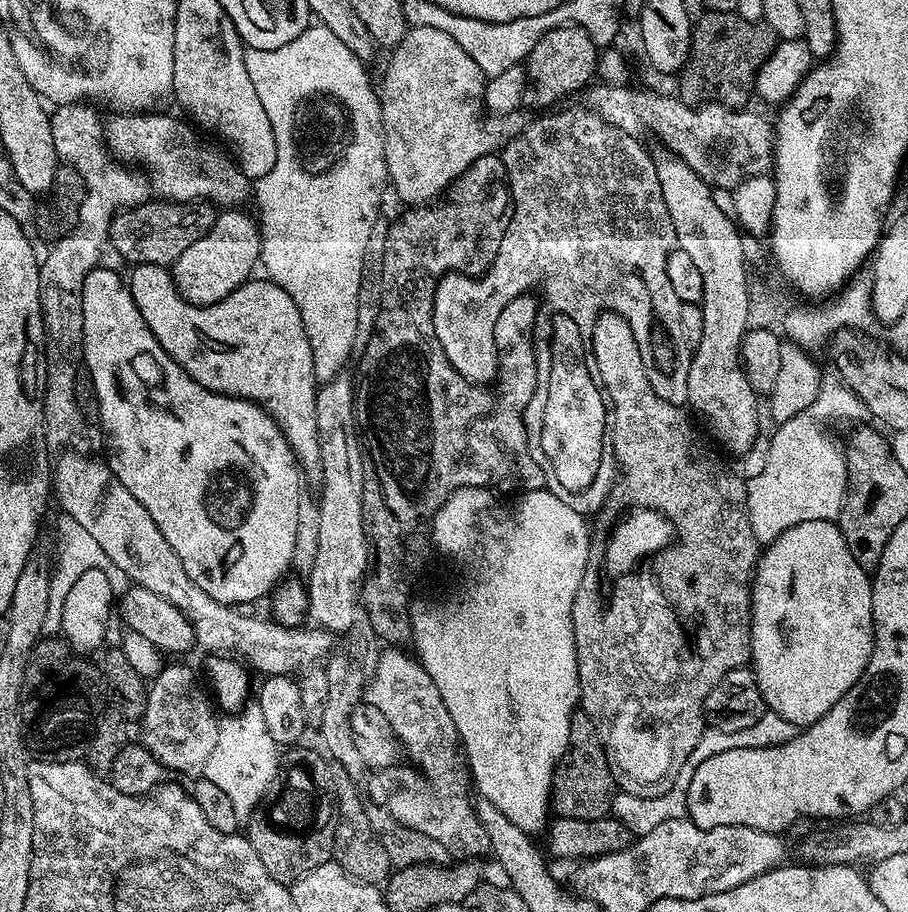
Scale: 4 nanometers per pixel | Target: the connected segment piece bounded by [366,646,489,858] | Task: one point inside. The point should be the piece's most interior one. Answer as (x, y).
(408, 701)

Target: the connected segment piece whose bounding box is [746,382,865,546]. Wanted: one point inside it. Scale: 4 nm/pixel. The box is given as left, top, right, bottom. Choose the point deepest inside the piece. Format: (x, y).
(789, 490)

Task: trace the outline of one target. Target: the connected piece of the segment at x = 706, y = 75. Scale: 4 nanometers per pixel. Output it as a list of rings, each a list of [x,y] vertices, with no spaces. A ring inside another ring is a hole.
[[[705,11],[703,15],[704,17],[702,17],[701,20],[697,19],[695,21],[694,27],[692,29],[692,51],[688,53],[688,61],[685,62],[684,67],[681,68],[678,73],[678,79],[680,79],[680,92],[678,91],[679,99],[683,100],[684,103],[693,106],[701,106],[703,104],[711,104],[715,102],[728,108],[743,109],[745,105],[748,104],[746,103],[747,100],[750,98],[753,99],[754,89],[756,86],[756,72],[759,70],[762,64],[767,61],[768,56],[771,54],[776,44],[778,43],[778,38],[763,23],[755,24],[754,22],[746,22],[746,18],[737,16],[735,12]]]

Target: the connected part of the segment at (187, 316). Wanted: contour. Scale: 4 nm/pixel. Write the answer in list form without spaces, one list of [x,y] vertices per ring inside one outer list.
[[[137,264],[131,269],[132,277],[126,283],[138,306],[138,314],[146,318],[150,334],[170,354],[194,382],[206,386],[206,390],[223,396],[237,396],[251,400],[271,414],[279,424],[286,442],[296,456],[296,463],[305,473],[320,471],[320,443],[318,442],[318,418],[316,417],[316,390],[318,381],[314,374],[314,354],[310,354],[310,342],[306,338],[306,326],[302,326],[302,314],[294,306],[294,298],[267,278],[247,280],[222,302],[198,306],[186,302],[178,294],[171,271],[163,264]]]

